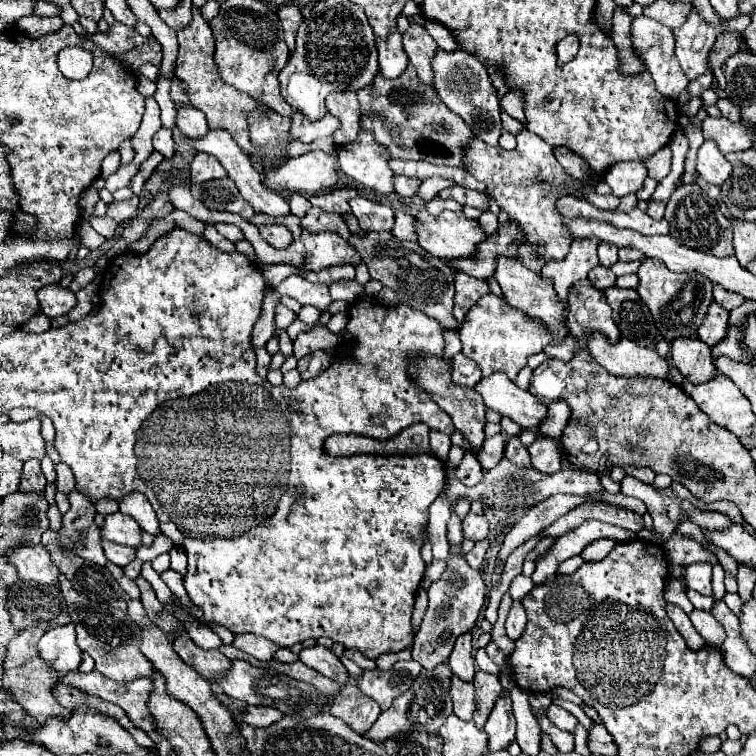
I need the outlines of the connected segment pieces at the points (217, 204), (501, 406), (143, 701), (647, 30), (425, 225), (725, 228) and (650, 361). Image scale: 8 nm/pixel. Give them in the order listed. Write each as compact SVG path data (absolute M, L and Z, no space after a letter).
M229 178L209 180L205 184L191 186L191 192L197 200L201 200L211 210L227 210L243 216L245 220L249 220L255 214L255 210L239 194L235 182Z
M495 372L495 374L491 374L489 378L481 378L481 380L477 382L475 390L483 396L483 402L485 402L487 408L499 412L501 416L507 416L507 418L515 420L521 428L529 428L529 430L537 428L539 422L541 422L541 420L545 418L545 414L547 414L547 406L545 406L545 404L537 402L529 390L517 388L517 386L515 386L505 374L501 374L501 372Z
M77 670L77 672L65 674L63 682L71 686L79 686L87 694L95 694L107 702L121 706L137 728L145 732L157 730L157 724L147 708L147 700L153 692L153 682L149 678L139 678L137 682L119 684L119 682L111 682L109 678L101 676L101 672L97 670L89 674L83 674Z
M639 16L633 20L633 26L631 26L631 42L633 42L637 56L643 60L645 68L653 76L657 90L667 98L677 98L679 92L687 88L689 80L685 78L685 74L683 74L683 70L673 54L673 32L667 26L661 26L659 22L653 22L645 16Z
M421 210L417 214L419 226L417 226L417 234L419 234L419 244L431 252L437 258L469 258L477 252L477 244L487 240L487 234L481 230L479 222L469 220L463 212L441 212L439 216L431 216L427 210Z
M701 177L695 181L696 184L683 184L679 186L669 202L667 202L667 210L665 210L665 220L669 222L669 236L677 238L677 242L681 242L687 248L693 250L701 250L705 254L713 254L719 258L731 256L733 254L733 232L731 232L731 222L721 214L719 206L717 206L718 197L721 197L721 189L715 185L709 184Z
M593 332L587 336L587 346L597 364L617 376L643 376L667 380L669 362L661 358L655 350L637 346L629 338L619 342L609 342L603 332Z

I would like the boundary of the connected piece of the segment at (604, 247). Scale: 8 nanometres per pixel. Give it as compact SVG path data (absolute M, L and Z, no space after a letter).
M601 242L599 244L599 260L601 260L601 264L605 268L609 268L609 266L613 266L613 262L617 262L617 250L619 248L609 244L609 242Z

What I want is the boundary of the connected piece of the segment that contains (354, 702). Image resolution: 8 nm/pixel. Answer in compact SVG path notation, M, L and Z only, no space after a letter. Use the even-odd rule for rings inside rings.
M349 682L345 690L341 690L341 694L335 698L331 706L331 714L341 718L357 734L367 734L367 730L379 718L381 710L377 702L373 702L371 698L365 698L365 694L357 690L355 682Z

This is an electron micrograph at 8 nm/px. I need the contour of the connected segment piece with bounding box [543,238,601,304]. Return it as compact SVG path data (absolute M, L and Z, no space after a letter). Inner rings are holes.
M575 238L569 254L563 260L551 260L543 266L547 278L553 278L557 296L567 304L569 300L569 286L579 278L587 278L589 270L595 268L597 262L597 244L599 238Z

